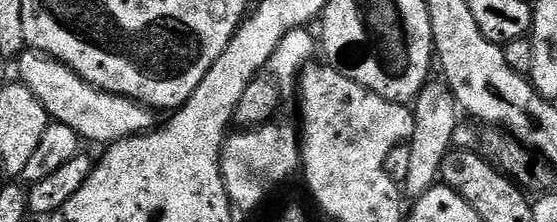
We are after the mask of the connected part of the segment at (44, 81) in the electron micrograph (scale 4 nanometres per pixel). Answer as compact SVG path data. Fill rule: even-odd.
M26 49L17 59L19 65L18 81L28 86L47 109L54 121L65 124L79 133L80 139L110 144L120 142L122 138L134 138L137 134L146 134L156 129L156 111L152 107L123 98L119 94L110 94L90 86L84 78L77 76L63 62L42 54L40 50Z

